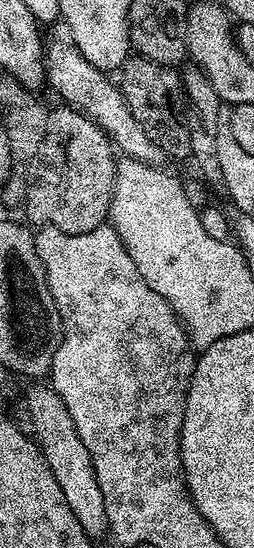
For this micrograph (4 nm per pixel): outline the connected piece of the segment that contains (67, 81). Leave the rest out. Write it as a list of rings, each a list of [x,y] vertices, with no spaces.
[[[70,42],[47,45],[47,87],[52,87],[61,96],[60,100],[65,105],[76,109],[96,123],[124,156],[133,156],[134,159],[147,164],[156,164],[158,150],[154,146],[154,142],[150,142],[150,138],[146,138],[142,126],[138,126],[138,122],[134,122],[119,87],[113,81],[111,84],[108,80],[111,80],[109,73],[90,66],[90,62],[86,62],[86,58],[82,58],[82,54]]]

